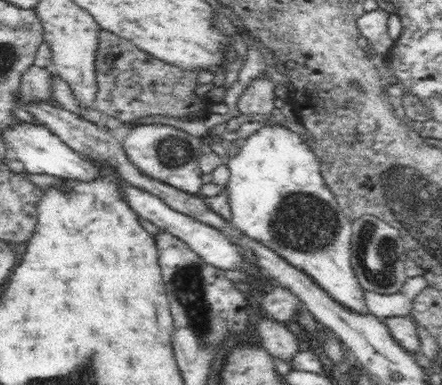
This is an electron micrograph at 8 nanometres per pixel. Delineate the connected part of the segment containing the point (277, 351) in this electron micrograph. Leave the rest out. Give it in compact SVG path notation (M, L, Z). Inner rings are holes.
M264 317L257 324L261 345L271 356L290 364L294 355L300 352L298 339L294 334L272 318Z

